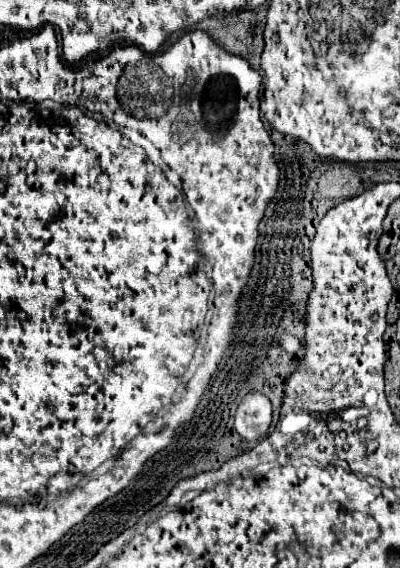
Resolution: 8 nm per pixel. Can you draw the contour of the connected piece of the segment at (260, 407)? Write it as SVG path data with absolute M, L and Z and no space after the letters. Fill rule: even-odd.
M251 391L243 397L235 413L235 429L247 441L257 441L267 435L271 425L271 401L257 391Z

